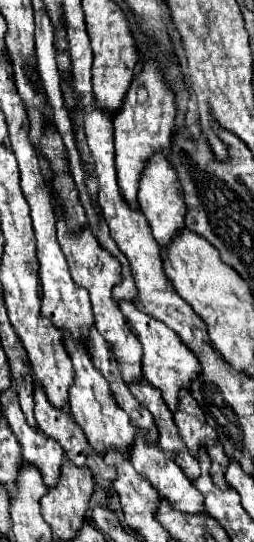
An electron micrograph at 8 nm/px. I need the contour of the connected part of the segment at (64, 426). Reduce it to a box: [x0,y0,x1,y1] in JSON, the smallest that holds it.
[35,382,117,488]

